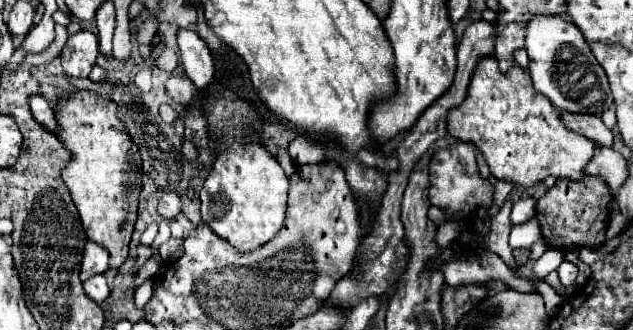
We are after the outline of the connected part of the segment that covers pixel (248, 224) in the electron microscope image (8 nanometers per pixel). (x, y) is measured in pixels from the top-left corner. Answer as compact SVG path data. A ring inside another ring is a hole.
M185 72L171 74L165 82L165 92L169 100L181 106L201 106L203 116L207 118L209 144L215 150L215 162L199 194L203 222L239 252L253 252L281 230L289 188L281 164L263 144L263 118L249 100L235 96L229 88L211 94L209 90L197 88Z

